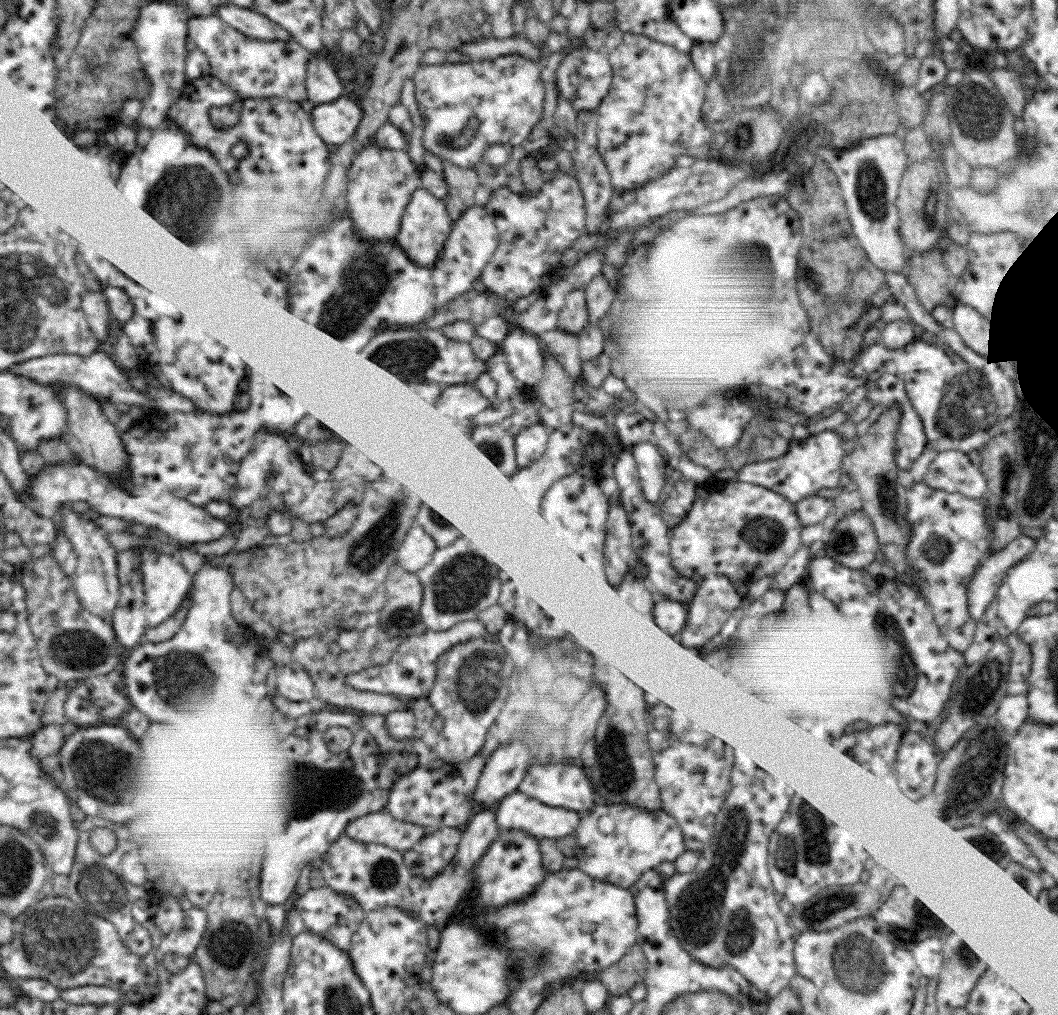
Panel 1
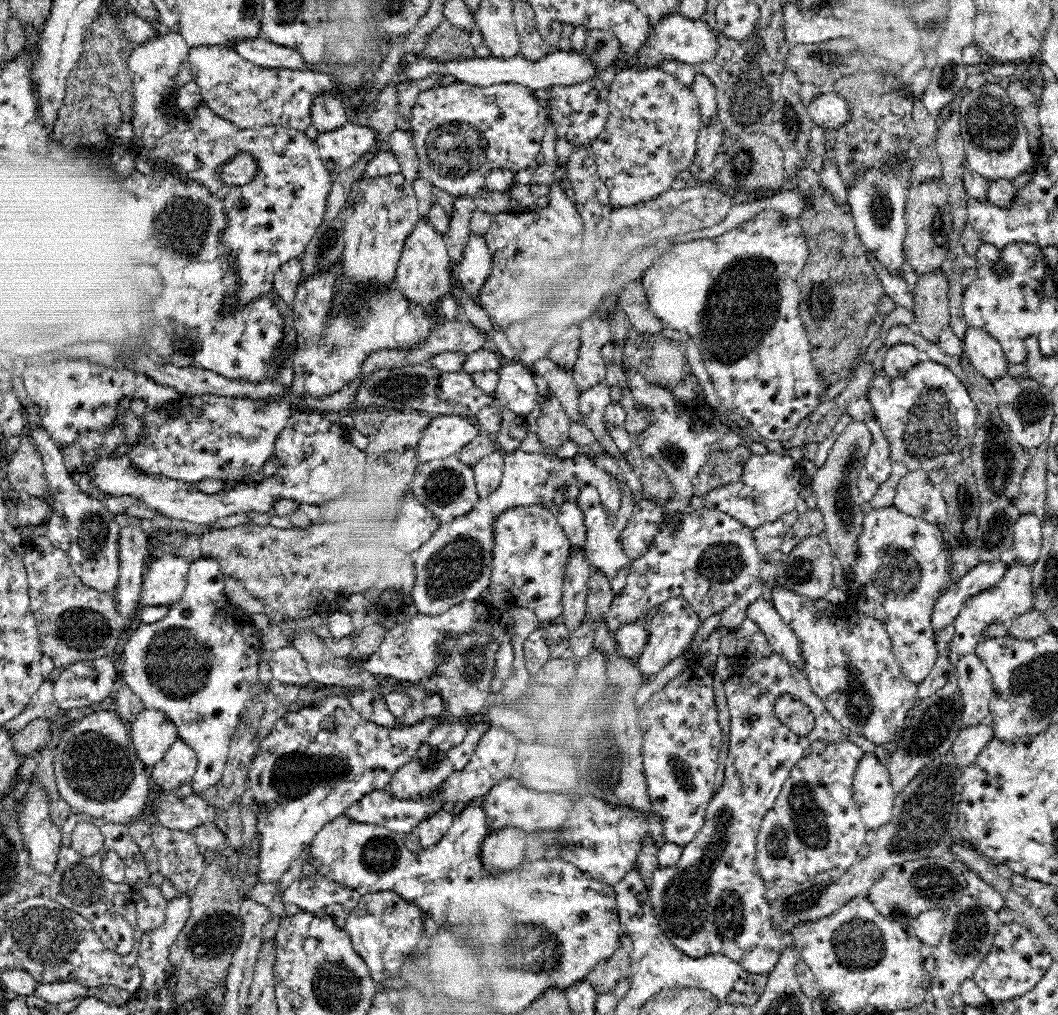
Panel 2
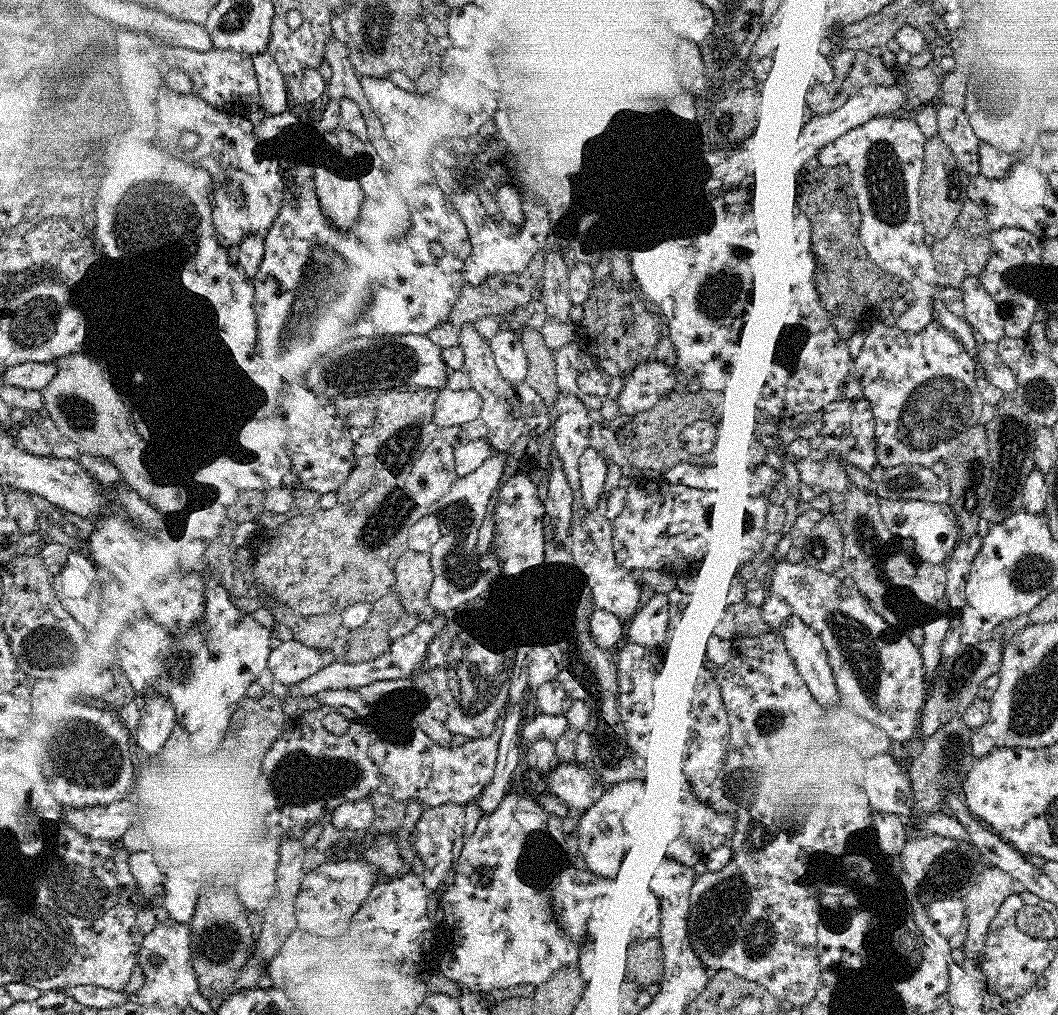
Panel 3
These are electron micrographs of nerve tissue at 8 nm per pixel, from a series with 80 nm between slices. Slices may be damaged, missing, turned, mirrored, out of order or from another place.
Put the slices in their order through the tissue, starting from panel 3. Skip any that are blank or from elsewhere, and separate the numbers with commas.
3, 1, 2

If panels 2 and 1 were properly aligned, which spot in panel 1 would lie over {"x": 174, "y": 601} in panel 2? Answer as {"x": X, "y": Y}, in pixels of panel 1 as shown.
{"x": 177, "y": 622}

